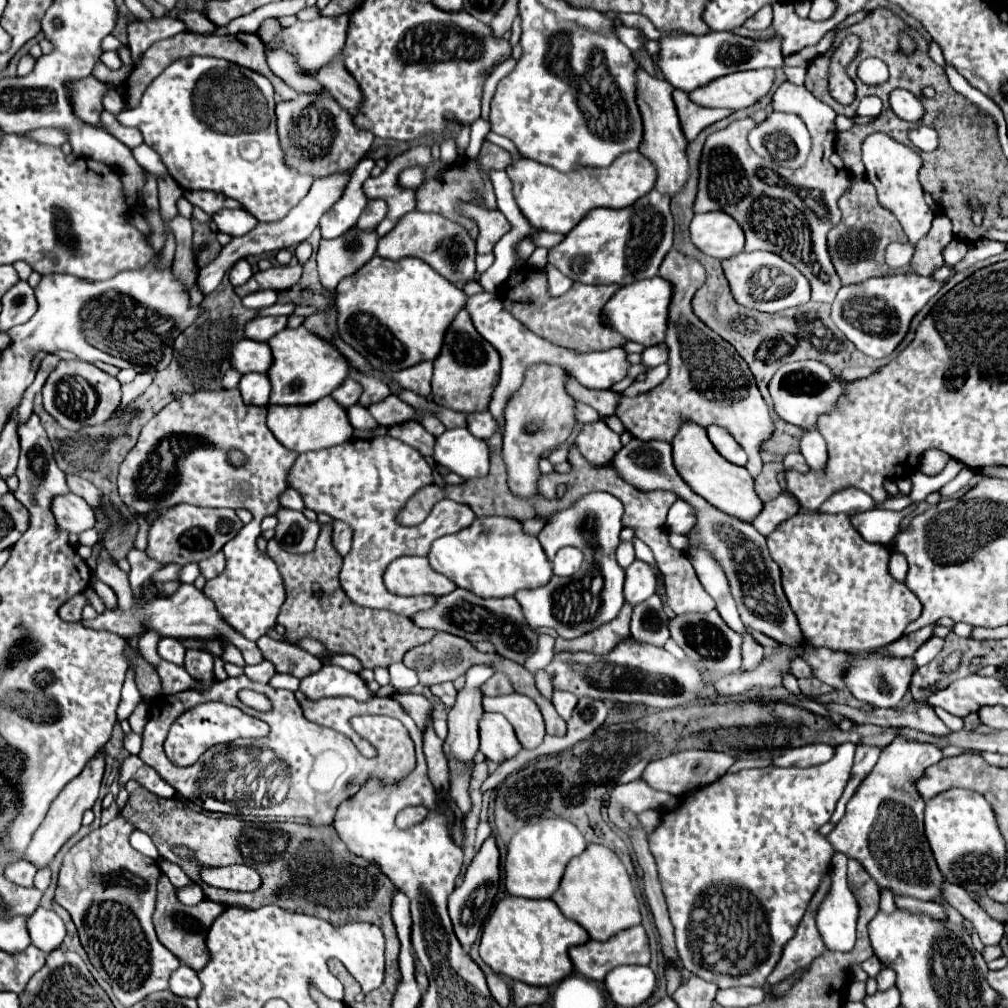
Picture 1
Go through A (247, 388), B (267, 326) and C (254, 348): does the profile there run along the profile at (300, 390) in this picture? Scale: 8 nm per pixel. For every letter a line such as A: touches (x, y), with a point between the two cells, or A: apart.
A: touches (271, 387)
B: touches (276, 334)
C: touches (272, 355)

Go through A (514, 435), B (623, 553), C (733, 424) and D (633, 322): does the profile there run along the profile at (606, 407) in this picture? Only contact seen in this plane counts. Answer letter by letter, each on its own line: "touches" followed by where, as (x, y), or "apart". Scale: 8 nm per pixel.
A: touches (568, 391)
B: apart
C: touches (618, 405)
D: apart

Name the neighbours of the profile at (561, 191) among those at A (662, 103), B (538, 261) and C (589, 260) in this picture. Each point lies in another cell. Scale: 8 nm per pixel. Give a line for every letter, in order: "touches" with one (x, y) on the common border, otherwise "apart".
A: touches (653, 163)
B: apart
C: touches (608, 207)

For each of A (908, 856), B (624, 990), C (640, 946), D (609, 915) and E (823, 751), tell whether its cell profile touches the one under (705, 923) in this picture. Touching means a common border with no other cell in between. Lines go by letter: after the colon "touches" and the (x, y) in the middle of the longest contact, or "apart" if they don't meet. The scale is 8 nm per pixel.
A: touches (830, 844)
B: apart
C: apart
D: apart
E: touches (807, 766)

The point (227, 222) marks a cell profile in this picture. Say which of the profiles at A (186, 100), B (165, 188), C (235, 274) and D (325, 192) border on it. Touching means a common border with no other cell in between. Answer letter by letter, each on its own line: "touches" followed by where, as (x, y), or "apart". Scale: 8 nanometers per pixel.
A: touches (251, 214)
B: apart
C: apart
D: touches (247, 232)

